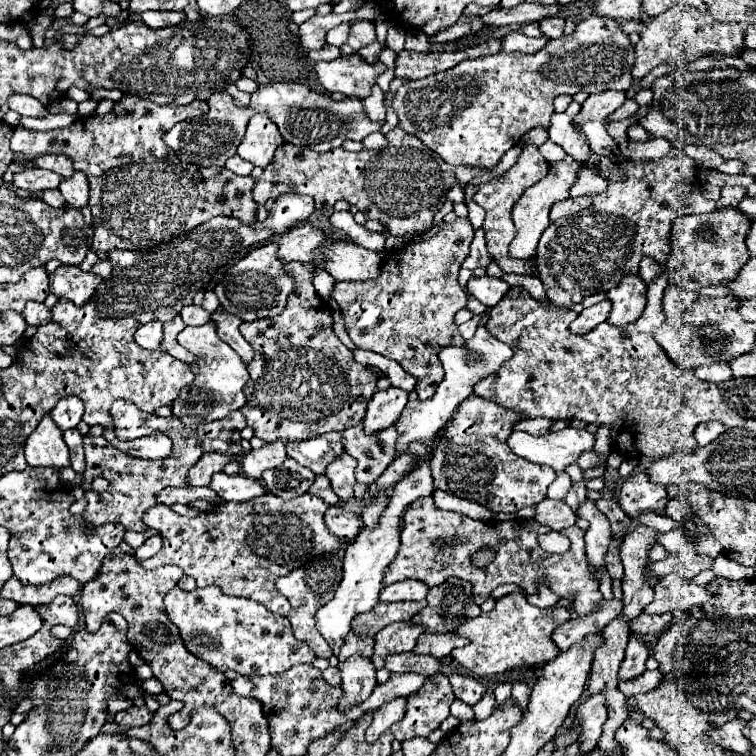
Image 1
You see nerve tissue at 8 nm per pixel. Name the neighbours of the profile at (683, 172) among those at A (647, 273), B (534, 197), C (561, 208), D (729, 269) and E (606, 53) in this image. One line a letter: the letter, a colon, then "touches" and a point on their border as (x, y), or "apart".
A: touches (652, 259)
B: touches (539, 239)
C: touches (575, 213)
D: touches (685, 215)
E: apart

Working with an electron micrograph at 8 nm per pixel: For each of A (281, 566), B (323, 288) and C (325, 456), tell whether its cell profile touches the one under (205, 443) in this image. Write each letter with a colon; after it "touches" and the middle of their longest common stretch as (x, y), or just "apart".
A: touches (143, 515)
B: apart
C: apart

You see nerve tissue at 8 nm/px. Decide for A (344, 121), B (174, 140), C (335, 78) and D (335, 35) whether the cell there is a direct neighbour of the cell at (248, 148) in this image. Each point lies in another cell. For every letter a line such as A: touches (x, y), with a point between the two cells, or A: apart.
A: touches (273, 122)
B: touches (244, 133)
C: apart
D: apart

